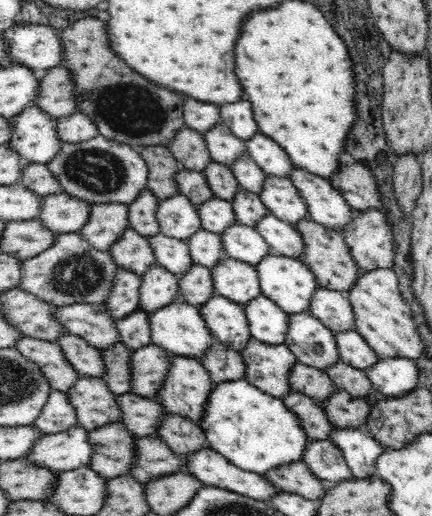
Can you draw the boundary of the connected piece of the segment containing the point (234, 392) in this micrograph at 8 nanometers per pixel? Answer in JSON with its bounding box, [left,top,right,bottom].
[199,379,310,475]

